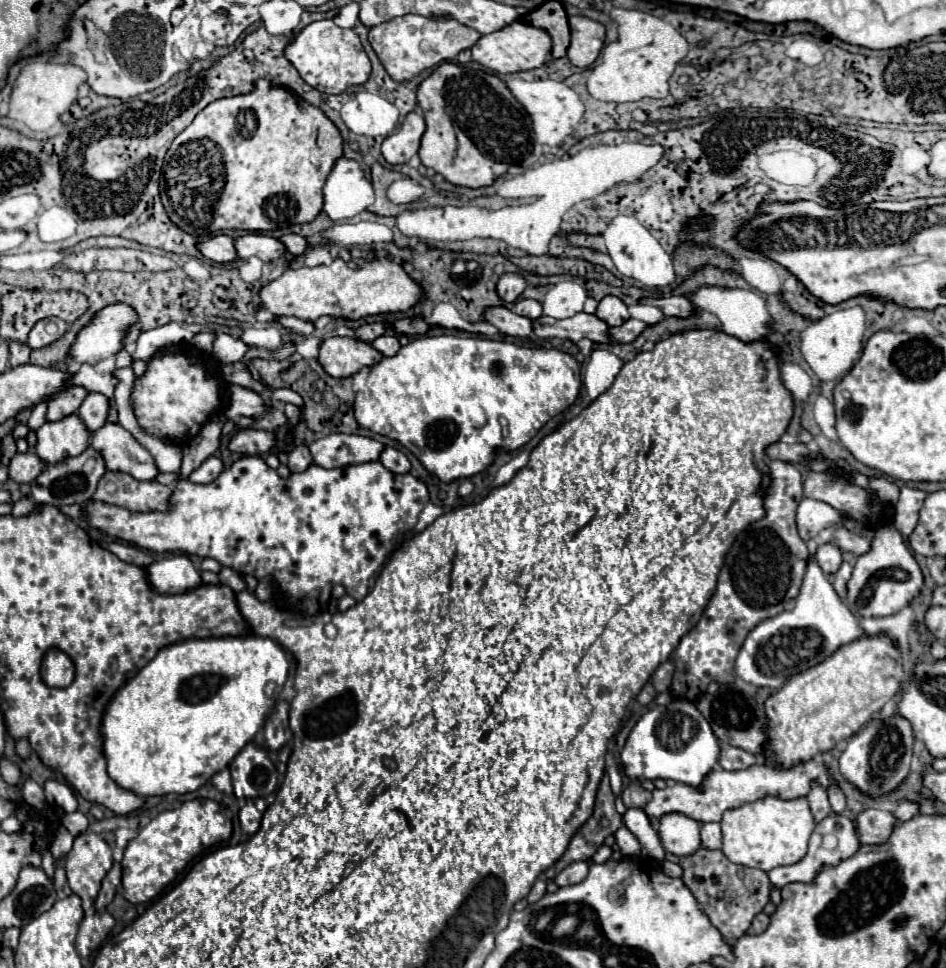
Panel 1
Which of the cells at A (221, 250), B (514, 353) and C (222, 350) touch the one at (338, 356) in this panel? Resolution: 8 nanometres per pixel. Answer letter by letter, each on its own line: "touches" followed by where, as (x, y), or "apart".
A: apart
B: touches (375, 364)
C: apart

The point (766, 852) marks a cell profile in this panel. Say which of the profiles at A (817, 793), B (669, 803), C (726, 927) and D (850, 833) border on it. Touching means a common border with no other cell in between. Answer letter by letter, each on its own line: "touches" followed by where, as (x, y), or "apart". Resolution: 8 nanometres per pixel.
A: touches (810, 809)
B: touches (761, 798)
C: touches (741, 864)
D: touches (798, 860)

